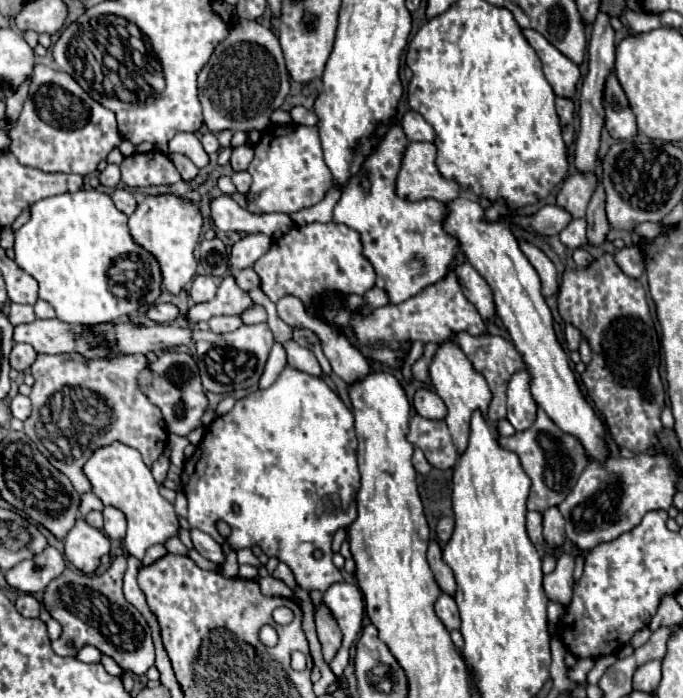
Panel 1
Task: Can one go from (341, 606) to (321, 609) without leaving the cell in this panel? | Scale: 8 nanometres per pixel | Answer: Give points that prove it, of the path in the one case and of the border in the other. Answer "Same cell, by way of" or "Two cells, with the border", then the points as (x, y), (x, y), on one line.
Two cells, with the border (323, 601), (338, 621), (339, 629), (343, 634), (341, 648), (333, 657)

